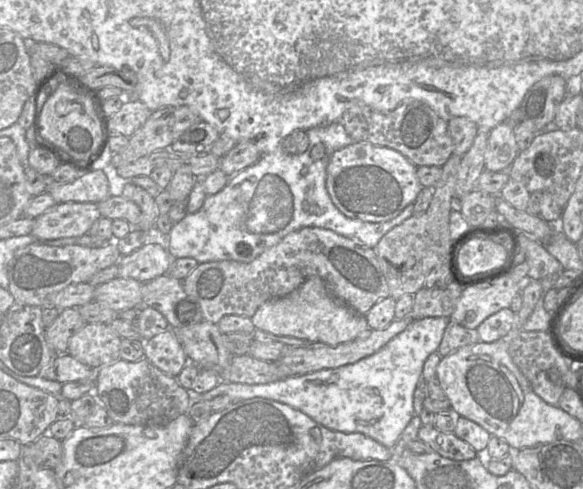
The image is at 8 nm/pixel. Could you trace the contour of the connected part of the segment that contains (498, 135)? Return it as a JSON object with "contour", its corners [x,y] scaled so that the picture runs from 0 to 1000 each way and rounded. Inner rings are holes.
{"contour":[[[858,252],[840,266],[830,313],[832,346],[863,350],[873,358],[873,342],[890,313],[882,266],[868,252]]]}

